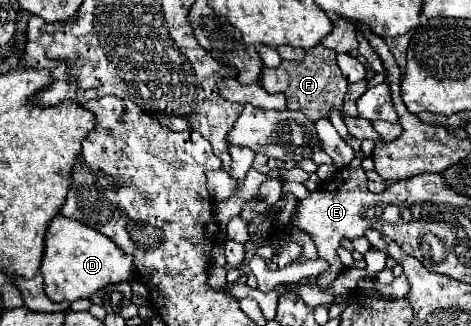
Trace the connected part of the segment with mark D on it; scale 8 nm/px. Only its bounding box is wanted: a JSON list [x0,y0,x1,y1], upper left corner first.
[41,216,137,302]

